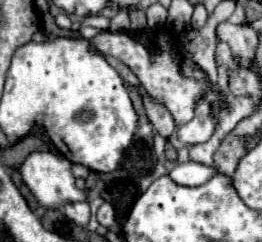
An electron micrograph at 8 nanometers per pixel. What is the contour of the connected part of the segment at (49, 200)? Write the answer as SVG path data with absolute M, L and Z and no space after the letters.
M32 152L20 166L22 180L36 200L46 208L58 208L66 202L85 201L86 193L95 185L92 173L84 190L74 186L72 162L54 152Z

